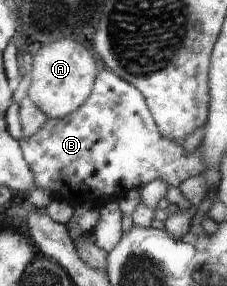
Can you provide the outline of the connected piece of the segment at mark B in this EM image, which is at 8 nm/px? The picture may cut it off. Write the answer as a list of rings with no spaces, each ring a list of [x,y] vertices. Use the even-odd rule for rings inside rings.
[[[105,69],[99,71],[89,98],[77,110],[63,118],[48,119],[39,132],[27,138],[21,137],[19,142],[22,153],[35,174],[37,186],[53,197],[57,192],[55,186],[67,186],[73,190],[87,188],[95,194],[119,195],[119,192],[127,192],[137,186],[144,187],[152,180],[160,178],[169,186],[178,187],[188,178],[205,175],[208,170],[208,162],[204,159],[201,149],[187,152],[180,143],[161,133],[150,113],[146,98],[138,87]]]

